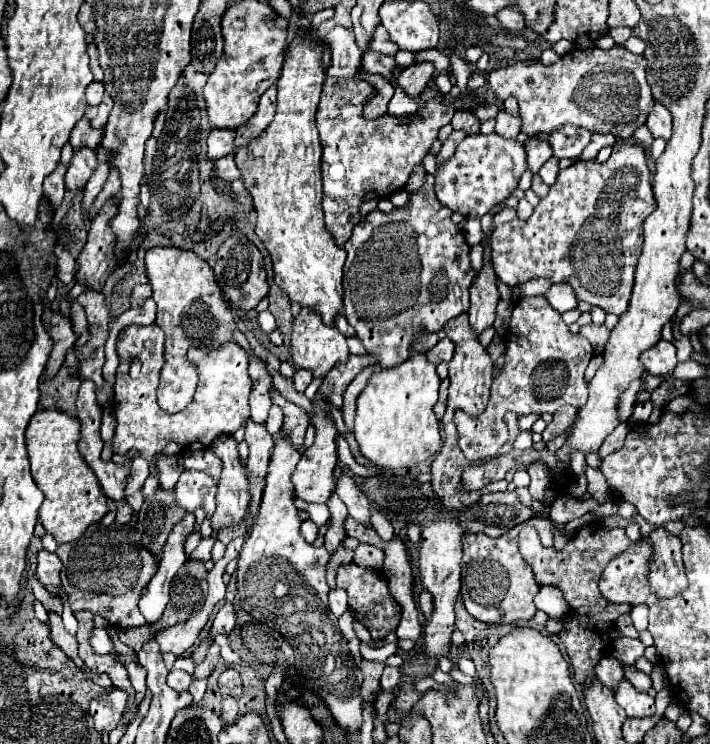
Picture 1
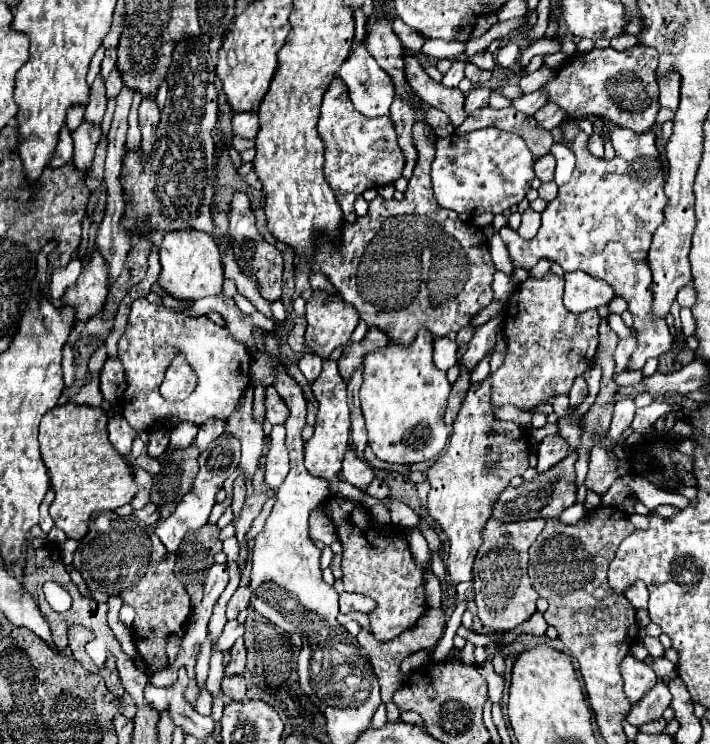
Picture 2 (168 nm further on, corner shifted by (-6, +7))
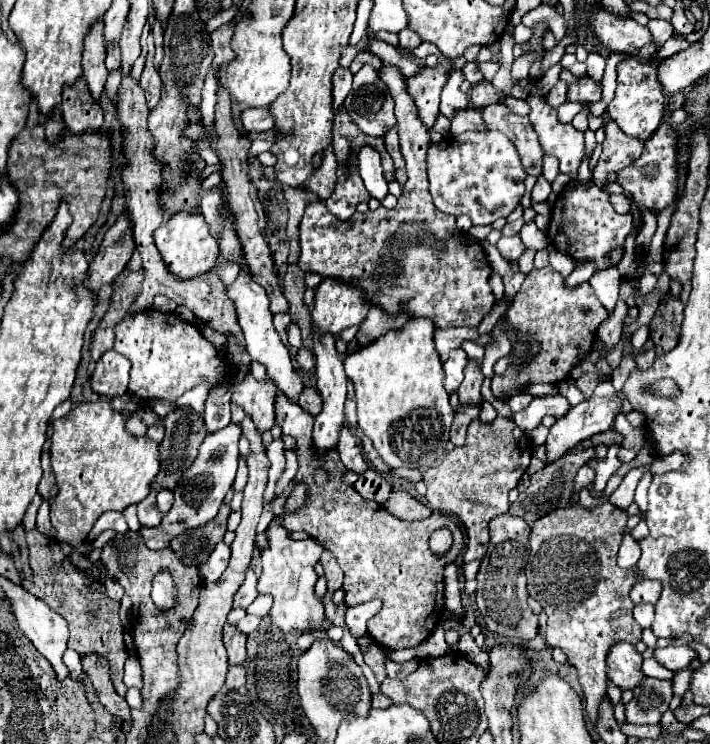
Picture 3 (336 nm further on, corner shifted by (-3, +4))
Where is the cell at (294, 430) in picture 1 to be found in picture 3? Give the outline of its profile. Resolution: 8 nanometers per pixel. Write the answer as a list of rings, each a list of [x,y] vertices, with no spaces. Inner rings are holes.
[[[304,388],[304,390],[300,392],[298,404],[300,404],[304,410],[308,410],[310,414],[314,414],[314,416],[318,416],[320,410],[322,410],[322,398],[320,398],[320,394],[318,394],[316,388]]]

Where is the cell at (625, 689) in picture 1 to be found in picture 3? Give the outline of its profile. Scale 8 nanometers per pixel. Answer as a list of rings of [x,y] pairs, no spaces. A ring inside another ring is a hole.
[[[616,642],[608,652],[606,662],[606,674],[608,678],[618,684],[622,690],[636,688],[640,680],[644,678],[642,672],[642,654],[636,650],[634,644],[628,642]]]

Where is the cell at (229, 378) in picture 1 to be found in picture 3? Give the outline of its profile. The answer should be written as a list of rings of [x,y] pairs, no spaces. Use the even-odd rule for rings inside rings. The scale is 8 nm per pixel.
[[[152,308],[136,312],[118,322],[114,332],[114,350],[132,362],[128,390],[142,400],[164,398],[176,402],[188,388],[194,388],[204,380],[216,388],[222,380],[228,380],[232,372],[224,366],[218,350],[202,336],[202,332],[194,324],[178,318],[174,312],[164,314]]]

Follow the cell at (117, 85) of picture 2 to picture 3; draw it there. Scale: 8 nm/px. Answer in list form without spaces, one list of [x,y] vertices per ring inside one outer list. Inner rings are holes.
[[[114,42],[112,46],[108,46],[108,52],[106,52],[106,68],[108,70],[120,68],[120,46],[118,46],[118,42]]]

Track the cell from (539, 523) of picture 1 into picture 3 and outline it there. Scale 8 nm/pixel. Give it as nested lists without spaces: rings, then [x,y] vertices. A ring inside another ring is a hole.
[[[504,514],[490,522],[490,546],[488,554],[482,558],[476,586],[476,606],[484,618],[488,630],[516,640],[532,640],[538,634],[538,616],[528,606],[526,574],[524,566],[528,562],[528,536],[530,526],[522,518]]]

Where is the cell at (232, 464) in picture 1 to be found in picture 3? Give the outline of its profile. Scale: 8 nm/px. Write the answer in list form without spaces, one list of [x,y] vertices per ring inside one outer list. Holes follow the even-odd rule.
[[[248,376],[240,386],[234,386],[234,404],[240,404],[252,420],[256,420],[256,428],[266,432],[274,426],[274,400],[276,400],[276,384],[270,378],[256,380]]]

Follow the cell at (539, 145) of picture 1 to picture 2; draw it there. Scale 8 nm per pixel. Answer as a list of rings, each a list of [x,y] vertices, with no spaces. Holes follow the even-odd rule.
[[[545,153],[539,159],[535,159],[535,175],[541,181],[551,181],[553,173],[555,173],[555,157],[551,153]]]

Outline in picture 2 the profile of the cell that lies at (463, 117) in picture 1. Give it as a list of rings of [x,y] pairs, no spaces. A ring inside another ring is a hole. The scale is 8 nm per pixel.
[[[485,87],[473,89],[473,91],[469,91],[469,95],[465,99],[465,113],[471,115],[473,111],[487,107],[487,105],[489,105],[489,89],[485,89]]]

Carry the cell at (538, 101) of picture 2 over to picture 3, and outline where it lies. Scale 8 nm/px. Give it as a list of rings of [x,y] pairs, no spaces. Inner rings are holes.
[[[558,80],[556,86],[554,86],[554,88],[548,92],[548,96],[546,96],[548,104],[550,104],[552,108],[558,108],[560,104],[564,104],[564,102],[566,102],[566,92],[568,92],[568,82]]]

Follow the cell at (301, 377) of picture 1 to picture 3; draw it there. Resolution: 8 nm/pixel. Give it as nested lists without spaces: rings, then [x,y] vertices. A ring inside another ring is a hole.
[[[300,348],[296,352],[296,364],[298,364],[298,368],[302,372],[312,372],[314,370],[314,356],[312,356],[312,352],[308,348]]]

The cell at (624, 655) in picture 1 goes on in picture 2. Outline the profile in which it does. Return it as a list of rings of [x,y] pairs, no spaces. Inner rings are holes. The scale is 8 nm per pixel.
[[[658,658],[651,666],[658,677],[671,679],[677,676],[676,665],[667,659]]]

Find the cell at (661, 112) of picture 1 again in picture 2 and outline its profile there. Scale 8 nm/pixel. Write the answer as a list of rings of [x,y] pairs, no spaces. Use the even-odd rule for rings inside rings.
[[[669,73],[661,77],[657,83],[659,83],[659,105],[675,113],[679,107],[679,75]]]

